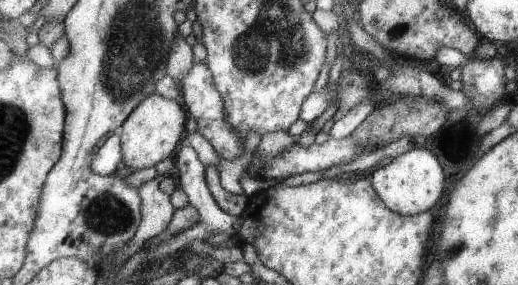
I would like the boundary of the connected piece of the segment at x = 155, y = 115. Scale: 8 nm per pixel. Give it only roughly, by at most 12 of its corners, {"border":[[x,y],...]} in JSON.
{"border":[[150,94],[122,124],[128,170],[172,158],[187,112]]}

